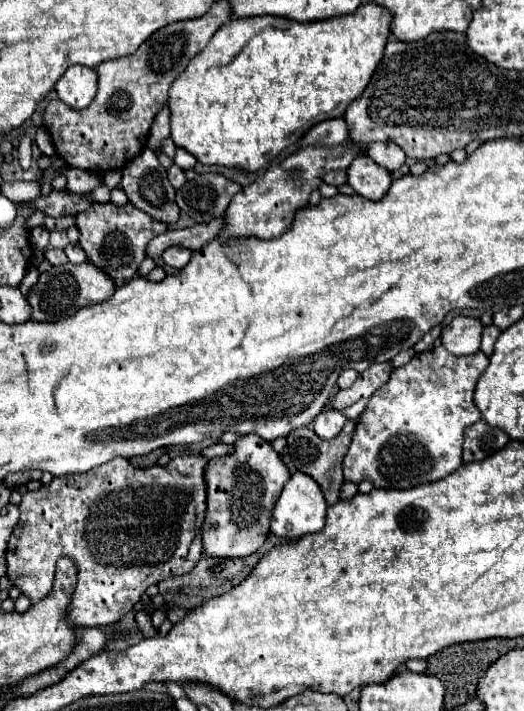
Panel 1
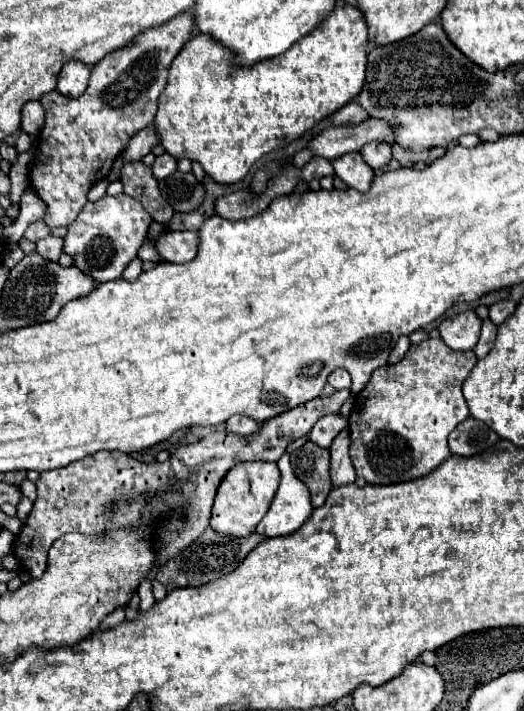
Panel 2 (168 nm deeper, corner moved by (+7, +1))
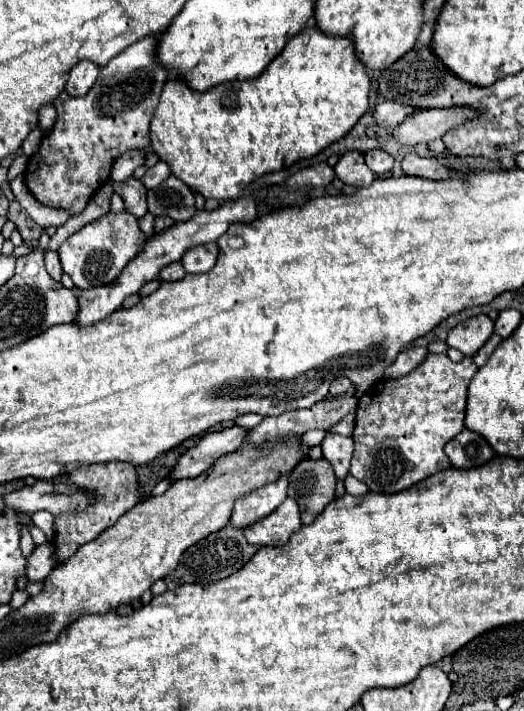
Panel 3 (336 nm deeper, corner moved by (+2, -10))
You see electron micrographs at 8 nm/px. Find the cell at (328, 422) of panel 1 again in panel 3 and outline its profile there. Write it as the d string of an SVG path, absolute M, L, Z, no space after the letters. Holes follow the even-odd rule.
M327 433L327 437L321 443L321 449L323 449L323 457L333 465L335 477L345 479L353 457L353 439L337 433Z

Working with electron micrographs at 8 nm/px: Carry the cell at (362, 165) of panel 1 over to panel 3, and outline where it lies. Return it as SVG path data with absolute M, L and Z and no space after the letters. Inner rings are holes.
M347 151L335 165L337 177L345 185L355 185L355 187L367 187L375 179L373 171L365 165L363 153L359 151Z

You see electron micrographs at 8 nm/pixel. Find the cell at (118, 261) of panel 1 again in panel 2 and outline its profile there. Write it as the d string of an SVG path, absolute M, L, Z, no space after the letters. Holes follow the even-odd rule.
M104 196L94 204L86 204L76 220L68 226L68 234L64 238L64 252L74 258L74 264L82 268L84 274L92 276L96 282L108 282L122 276L126 264L136 258L142 242L146 240L148 228L152 224L152 216L144 210L140 202L134 198L120 196Z

